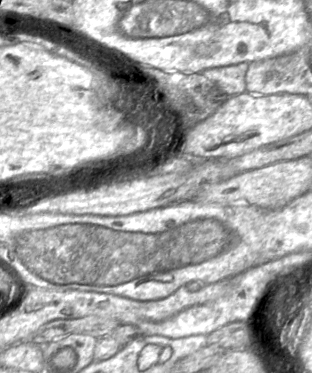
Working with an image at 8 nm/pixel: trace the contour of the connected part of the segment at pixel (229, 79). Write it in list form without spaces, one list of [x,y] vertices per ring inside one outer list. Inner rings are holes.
[[[239,63],[226,67],[208,68],[200,72],[200,74],[214,82],[225,95],[239,95],[246,91],[245,75],[248,64]]]

